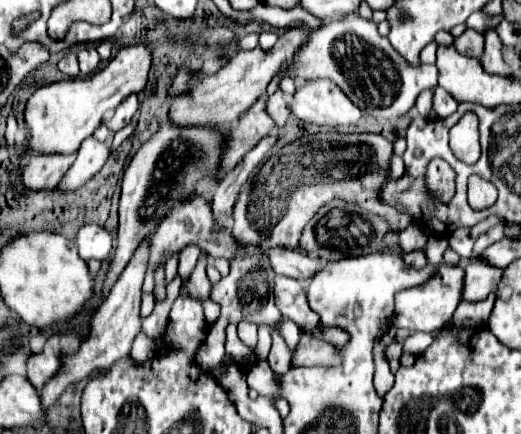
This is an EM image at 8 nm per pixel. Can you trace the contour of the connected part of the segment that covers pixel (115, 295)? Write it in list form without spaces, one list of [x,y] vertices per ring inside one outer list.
[[[150,237],[142,239],[142,243],[138,245],[138,251],[134,251],[134,259],[130,259],[130,263],[126,265],[126,269],[122,271],[122,275],[110,289],[106,301],[100,305],[92,321],[90,337],[80,345],[80,349],[74,355],[64,359],[64,365],[58,371],[58,375],[50,379],[44,389],[40,389],[40,399],[44,407],[50,407],[70,383],[78,383],[80,379],[100,369],[106,369],[118,359],[130,355],[132,343],[136,335],[140,333],[140,297],[142,297],[142,281],[146,275],[146,255],[150,255]]]

